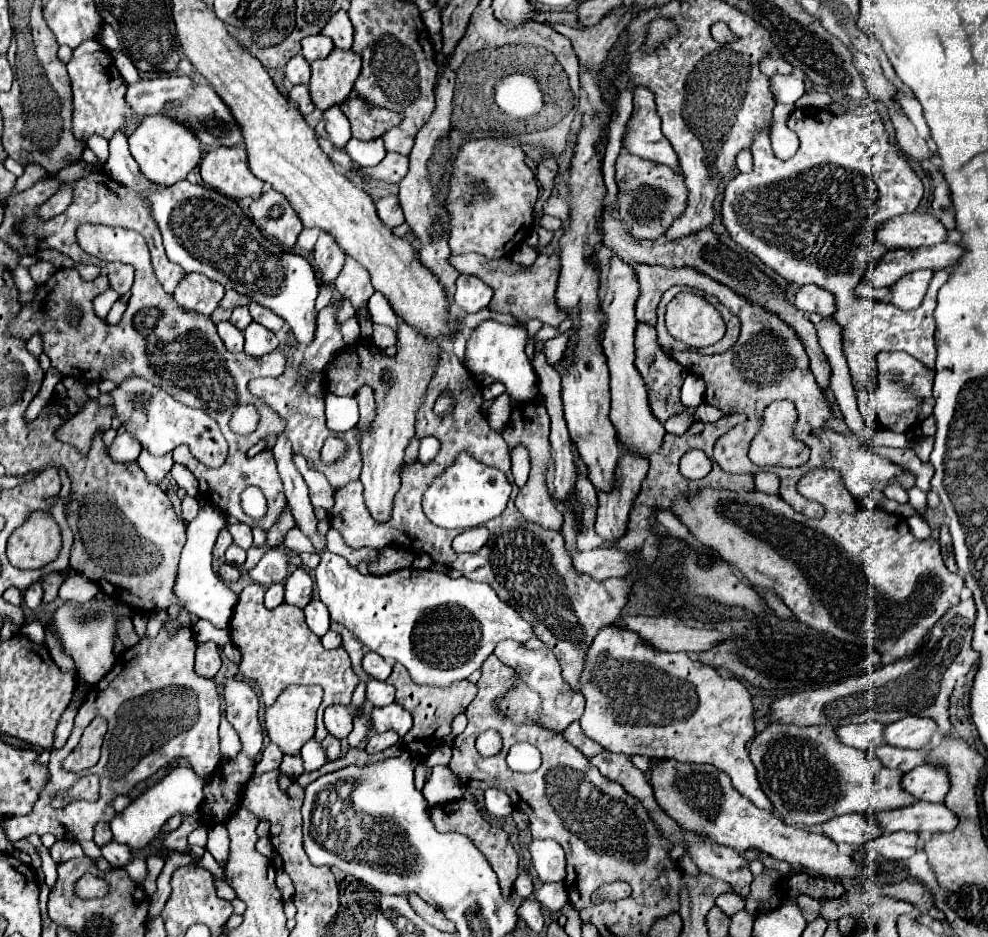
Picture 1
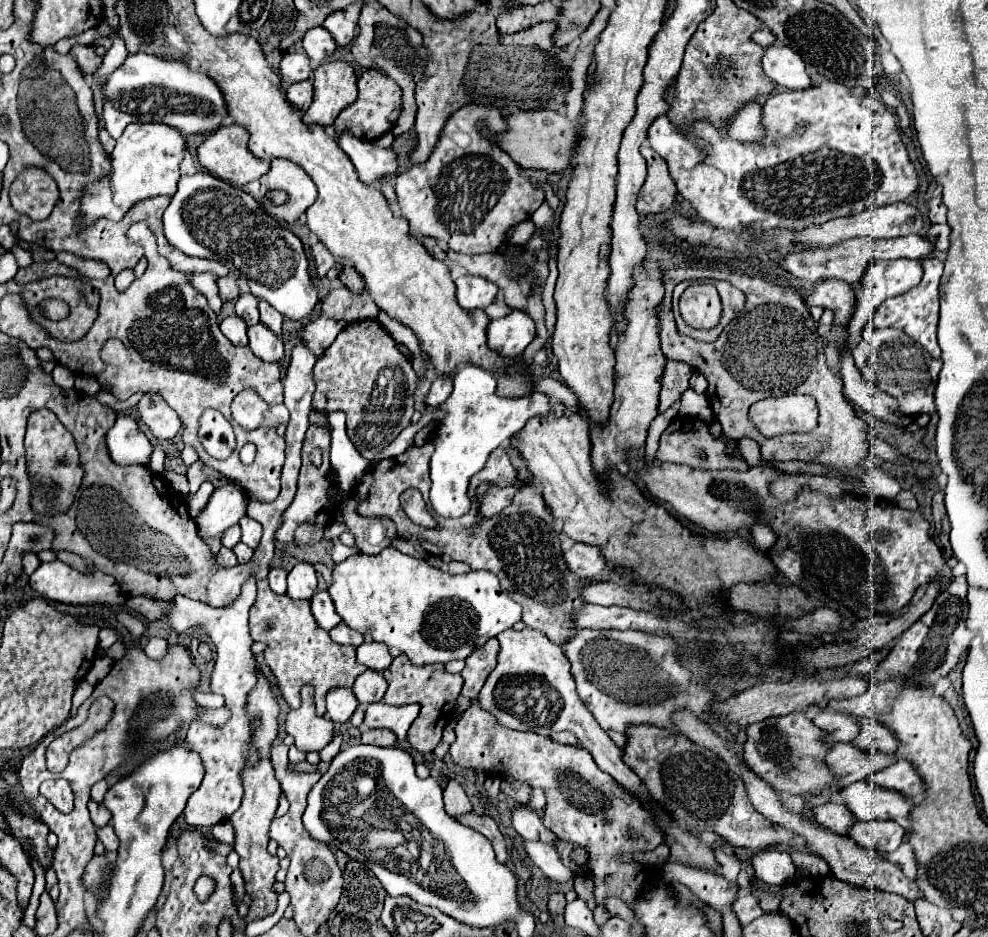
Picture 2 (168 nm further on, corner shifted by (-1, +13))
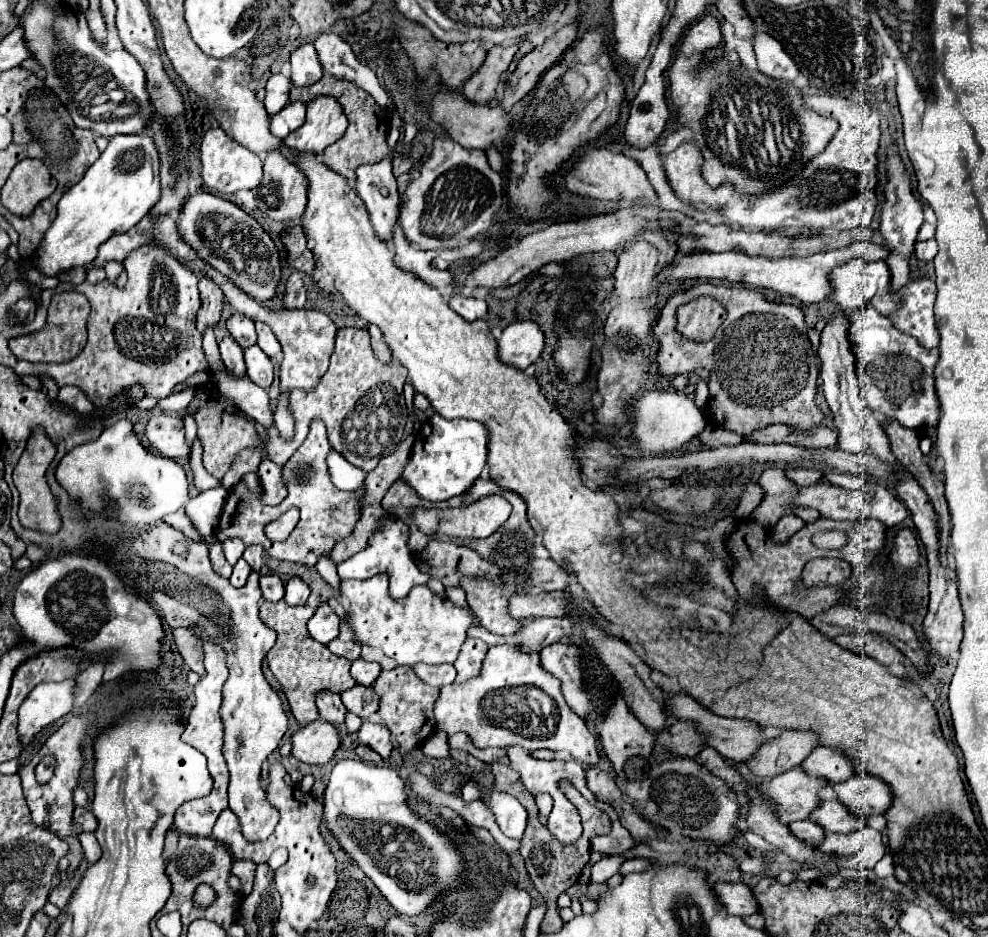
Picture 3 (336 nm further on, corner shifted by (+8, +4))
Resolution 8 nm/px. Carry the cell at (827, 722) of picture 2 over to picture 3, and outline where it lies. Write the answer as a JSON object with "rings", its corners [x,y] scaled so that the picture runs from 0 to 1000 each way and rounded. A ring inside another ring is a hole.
{"rings":[[[796,778],[785,789],[771,795],[765,808],[757,812],[757,819],[769,831],[789,827],[808,819],[810,812],[814,812],[814,808],[818,808],[818,804],[828,797],[828,793],[830,791],[826,791],[826,784],[822,780]]]}

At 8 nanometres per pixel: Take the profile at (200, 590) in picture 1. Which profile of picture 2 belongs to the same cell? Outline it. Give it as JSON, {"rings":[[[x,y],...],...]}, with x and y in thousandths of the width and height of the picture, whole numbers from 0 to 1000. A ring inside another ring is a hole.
{"rings":[[[230,517],[220,521],[207,540],[207,544],[197,553],[203,572],[220,572],[226,570],[230,564],[238,561],[250,544],[250,529],[246,521]]]}

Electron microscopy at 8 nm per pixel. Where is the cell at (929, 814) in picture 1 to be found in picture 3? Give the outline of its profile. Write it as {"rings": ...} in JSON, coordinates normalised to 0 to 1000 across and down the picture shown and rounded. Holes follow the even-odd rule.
{"rings":[[[834,855],[820,870],[820,874],[826,876],[828,880],[832,880],[840,889],[862,889],[862,887],[870,885],[874,878],[872,872],[862,872],[862,868],[858,868],[858,863],[854,863],[854,859],[850,859],[850,855]]]}

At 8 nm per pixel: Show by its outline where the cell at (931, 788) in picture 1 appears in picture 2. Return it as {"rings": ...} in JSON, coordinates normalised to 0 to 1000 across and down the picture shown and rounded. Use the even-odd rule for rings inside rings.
{"rings":[[[910,809],[902,818],[884,824],[880,828],[880,835],[888,841],[906,843],[922,854],[934,845],[934,832],[930,832],[928,822],[924,820],[924,815],[918,815],[916,809]]]}

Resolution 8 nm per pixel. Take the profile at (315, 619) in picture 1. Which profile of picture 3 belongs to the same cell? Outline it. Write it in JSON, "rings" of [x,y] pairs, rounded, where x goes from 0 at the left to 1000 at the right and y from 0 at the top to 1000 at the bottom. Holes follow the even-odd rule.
{"rings":[[[326,644],[320,650],[320,654],[314,658],[312,673],[320,684],[332,688],[336,682],[342,680],[342,667],[344,667],[342,656],[330,644]]]}

